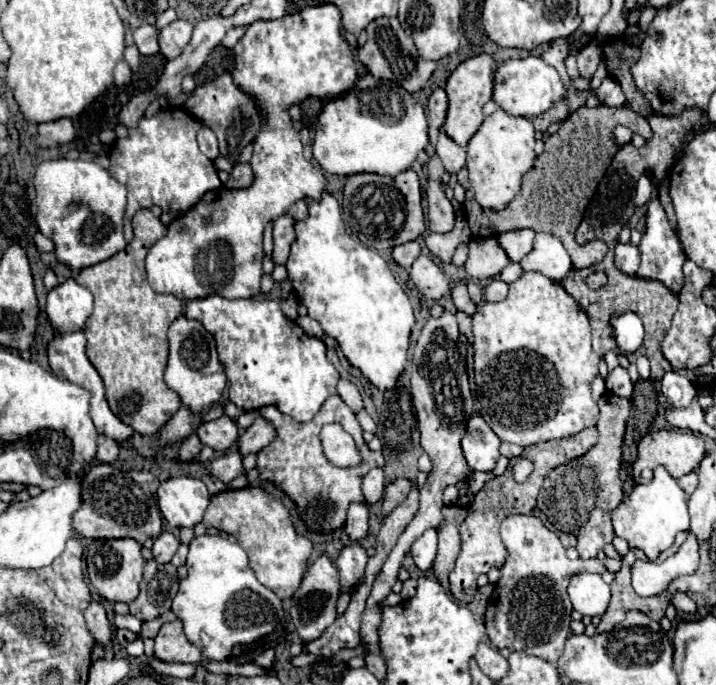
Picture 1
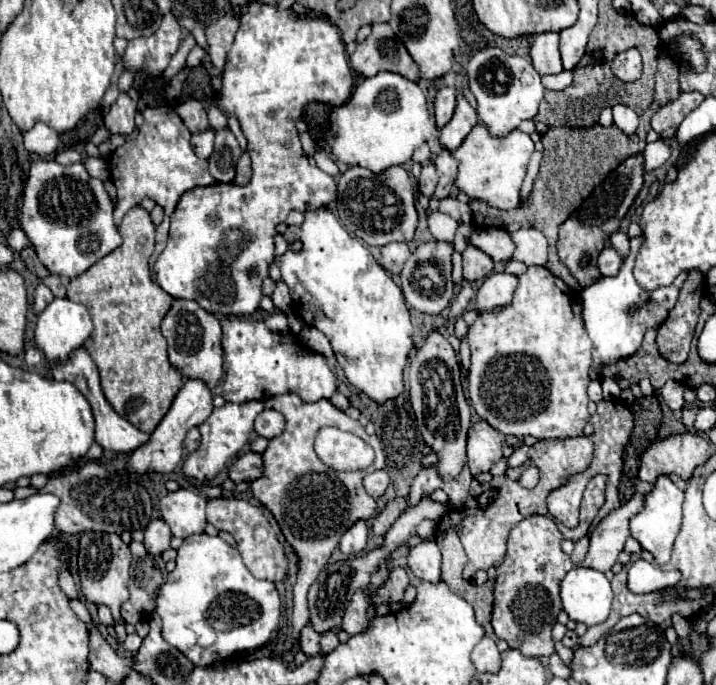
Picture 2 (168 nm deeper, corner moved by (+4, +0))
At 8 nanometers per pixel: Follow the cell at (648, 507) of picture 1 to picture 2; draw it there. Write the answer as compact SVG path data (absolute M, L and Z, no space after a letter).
M660 475L652 487L644 495L644 507L642 511L630 519L630 535L642 545L642 549L650 551L654 555L654 561L658 565L668 563L674 539L682 525L682 503L684 503L684 491L680 491L668 475Z

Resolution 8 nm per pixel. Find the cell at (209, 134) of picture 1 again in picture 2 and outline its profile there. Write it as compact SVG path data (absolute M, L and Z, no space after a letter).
M188 99L180 105L174 107L176 115L184 121L184 125L188 127L190 133L202 133L202 131L208 131L210 129L210 123L208 123L208 117L206 117L206 111L204 111L204 105L196 99Z

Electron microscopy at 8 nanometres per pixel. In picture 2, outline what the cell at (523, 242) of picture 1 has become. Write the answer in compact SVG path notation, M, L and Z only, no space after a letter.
M488 227L488 229L480 229L474 231L470 237L470 243L476 245L478 249L482 249L484 253L488 253L494 261L508 261L516 249L512 237L508 231L498 229L498 227Z

